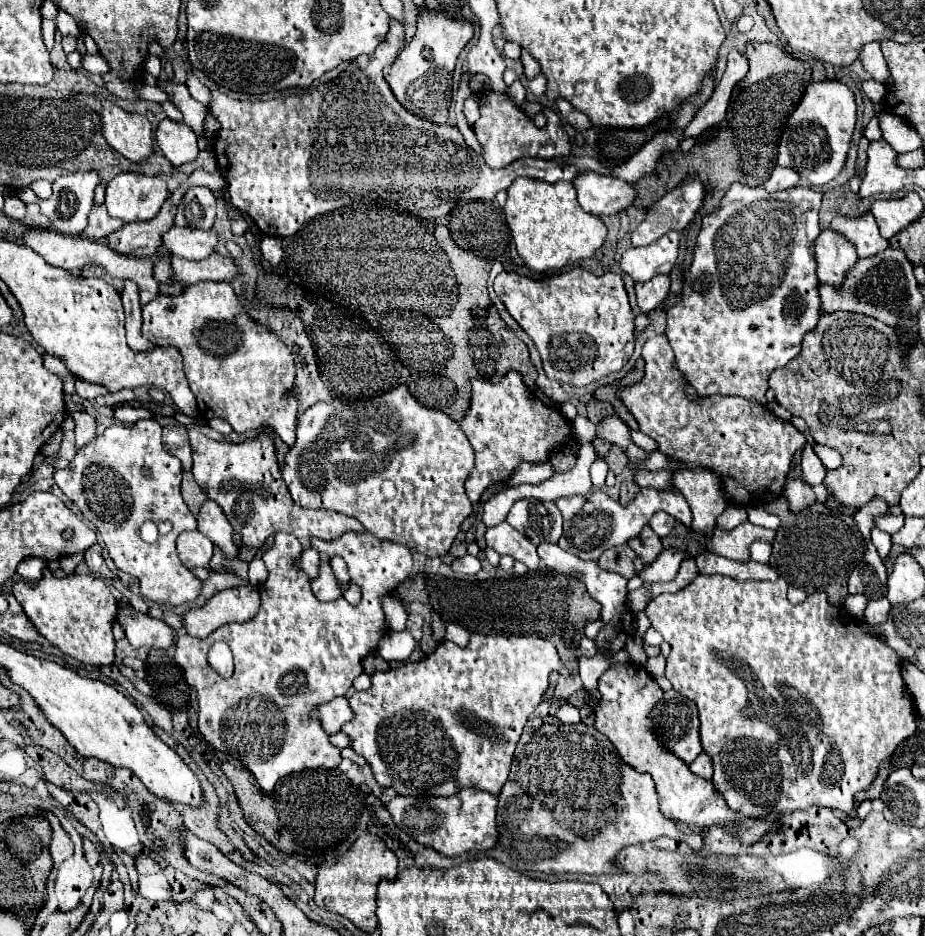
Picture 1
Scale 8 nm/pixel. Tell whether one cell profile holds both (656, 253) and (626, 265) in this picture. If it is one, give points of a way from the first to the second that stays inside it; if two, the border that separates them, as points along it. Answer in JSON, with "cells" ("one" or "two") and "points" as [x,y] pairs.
{"cells":"one","points":[[627,263]]}

